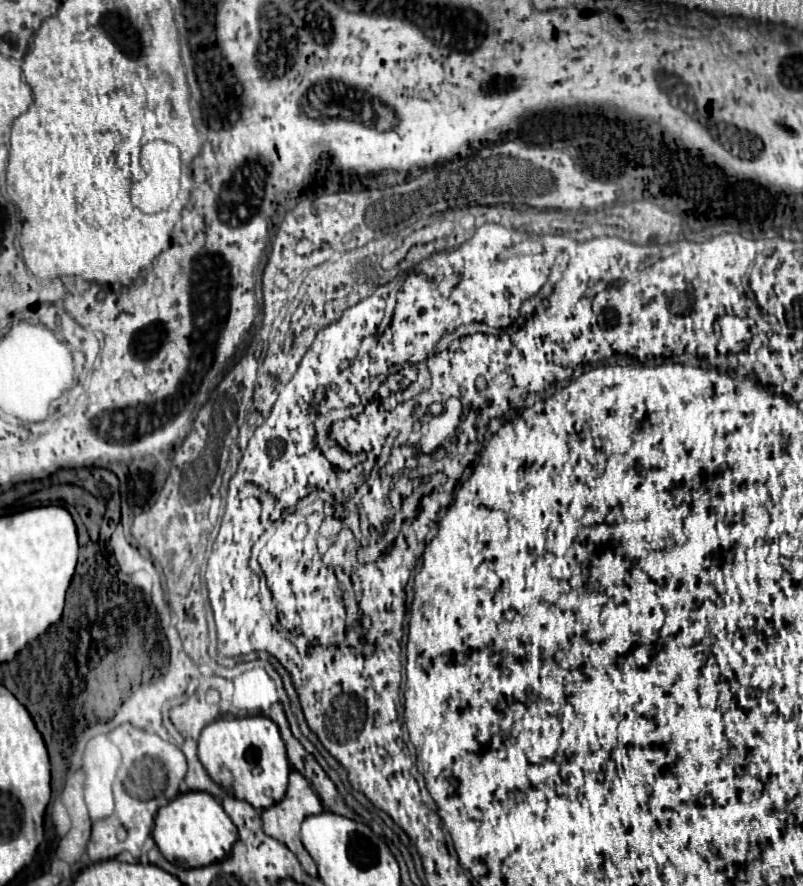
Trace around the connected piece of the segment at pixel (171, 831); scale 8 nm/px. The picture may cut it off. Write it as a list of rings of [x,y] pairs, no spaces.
[[[189,790],[185,794],[177,794],[171,802],[159,808],[153,826],[153,838],[161,854],[169,862],[181,858],[189,866],[199,868],[199,866],[219,862],[229,854],[233,842],[237,840],[237,828],[227,816],[227,812],[223,810],[223,806],[209,792]]]

